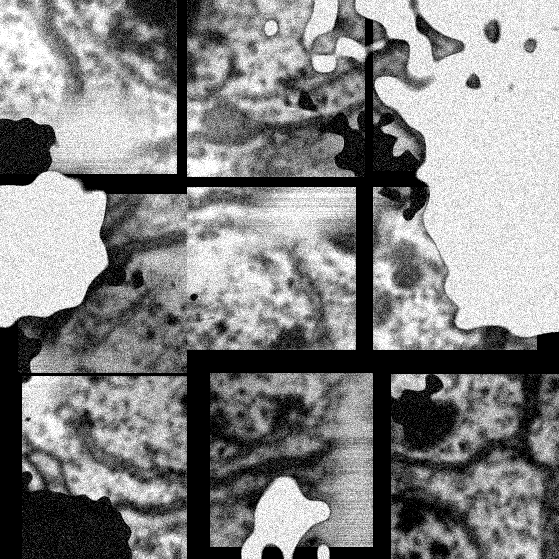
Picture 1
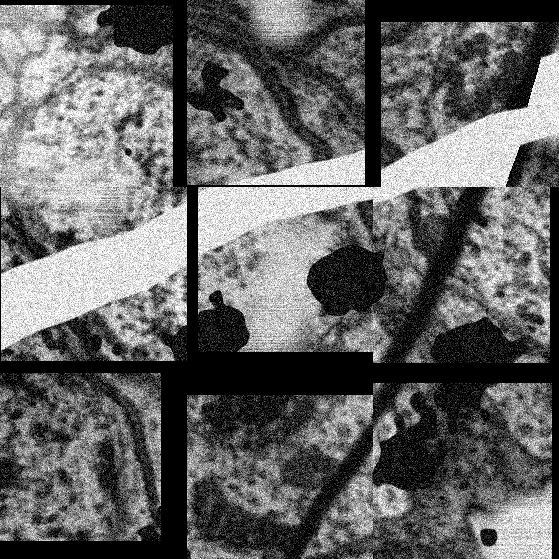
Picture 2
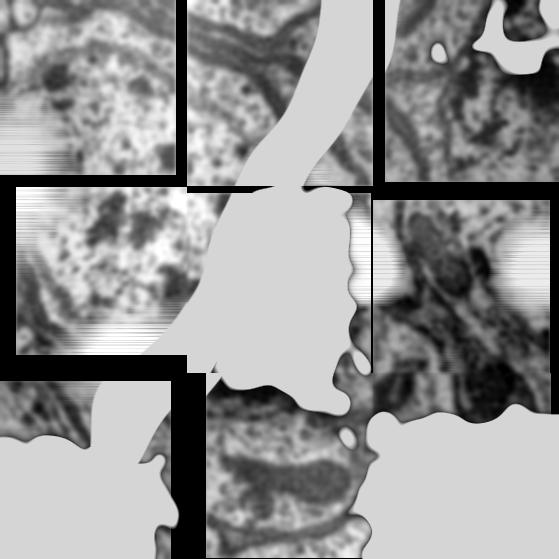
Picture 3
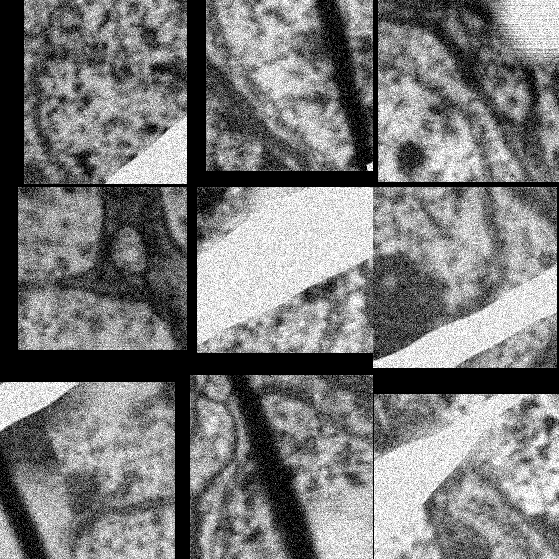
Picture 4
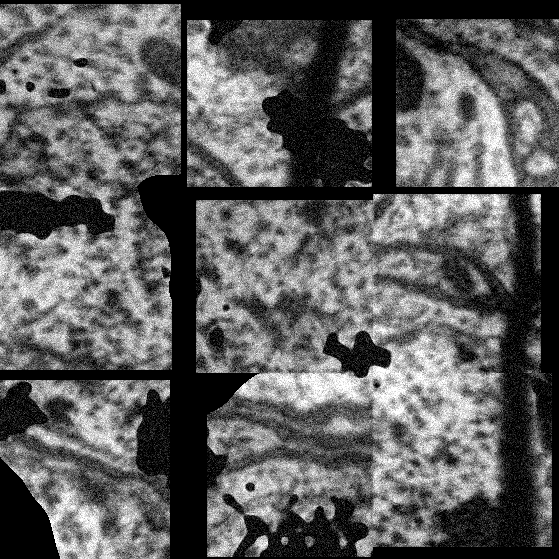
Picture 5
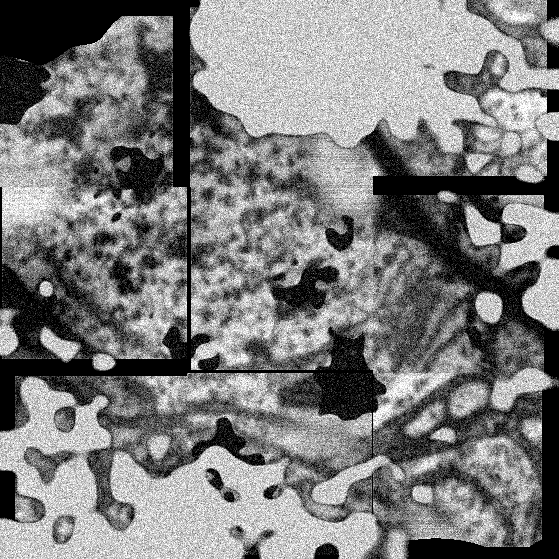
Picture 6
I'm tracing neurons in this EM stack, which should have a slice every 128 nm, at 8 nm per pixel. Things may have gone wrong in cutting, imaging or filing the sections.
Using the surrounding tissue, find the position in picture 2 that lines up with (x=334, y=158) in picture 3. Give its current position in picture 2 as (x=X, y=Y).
(x=309, y=128)

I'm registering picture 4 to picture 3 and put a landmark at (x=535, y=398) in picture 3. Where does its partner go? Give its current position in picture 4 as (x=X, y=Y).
(x=165, y=200)

